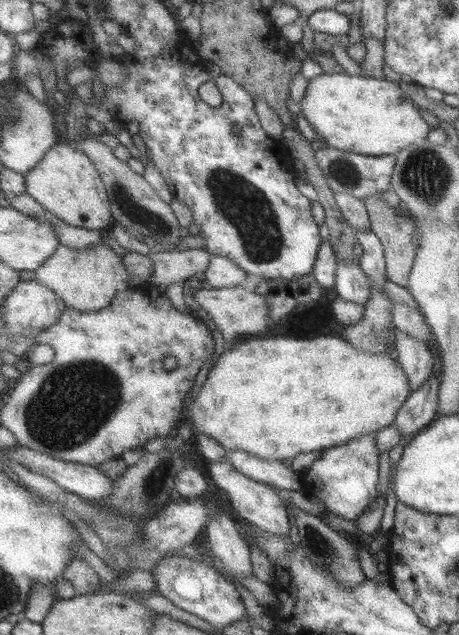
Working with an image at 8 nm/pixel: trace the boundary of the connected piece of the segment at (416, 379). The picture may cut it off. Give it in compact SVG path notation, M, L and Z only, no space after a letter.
M398 331L396 350L400 355L398 363L407 375L410 392L419 390L432 375L435 351L429 347L429 344L419 342L416 338Z

